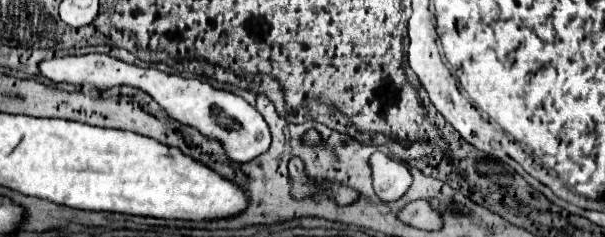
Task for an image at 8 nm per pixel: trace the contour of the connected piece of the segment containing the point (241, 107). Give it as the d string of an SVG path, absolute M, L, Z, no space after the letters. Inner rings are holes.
M93 54L93 64L91 64L91 60L87 60L83 56L81 58L75 58L75 56L61 58L61 64L59 64L59 58L43 60L39 64L39 72L53 82L69 82L69 84L81 84L81 86L91 84L99 90L121 86L121 84L141 88L163 110L167 110L167 114L173 120L193 126L209 138L217 138L223 144L223 148L231 160L249 162L249 160L261 156L263 152L267 152L267 148L271 144L271 134L269 134L267 122L263 120L263 116L257 114L257 110L251 104L247 104L241 96L237 96L233 92L217 90L217 88L209 86L207 82L199 82L195 78L181 78L177 74L167 74L157 68L141 68L135 64L121 62L107 54Z

